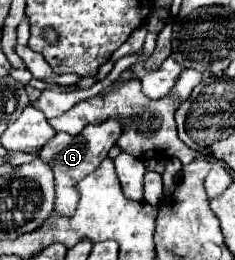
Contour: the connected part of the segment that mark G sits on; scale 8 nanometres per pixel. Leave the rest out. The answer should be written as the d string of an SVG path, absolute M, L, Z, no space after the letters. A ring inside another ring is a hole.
M108 119L100 125L86 125L80 135L68 135L68 133L58 133L42 151L40 159L50 165L54 171L54 181L56 181L56 201L54 201L54 213L60 213L68 217L68 213L74 213L80 195L76 193L76 181L84 179L88 173L92 173L102 159L106 159L110 147L114 147L116 137L122 133L122 123L118 119Z

